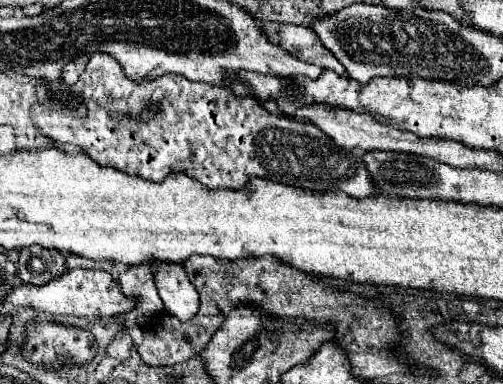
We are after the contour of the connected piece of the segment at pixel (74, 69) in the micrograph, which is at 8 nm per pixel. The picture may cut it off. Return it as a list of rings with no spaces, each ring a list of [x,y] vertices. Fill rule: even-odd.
[[[84,54],[84,56],[80,56],[80,60],[70,62],[70,64],[66,64],[66,66],[64,66],[62,76],[66,78],[66,84],[75,84],[78,81],[80,71],[84,70],[86,62],[88,62],[90,57],[91,54]]]

